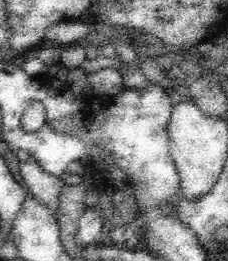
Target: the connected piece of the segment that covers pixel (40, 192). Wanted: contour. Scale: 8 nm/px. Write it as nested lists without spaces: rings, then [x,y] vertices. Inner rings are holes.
[[[33,158],[21,163],[20,174],[31,196],[59,216],[59,197],[67,180],[45,172]]]

